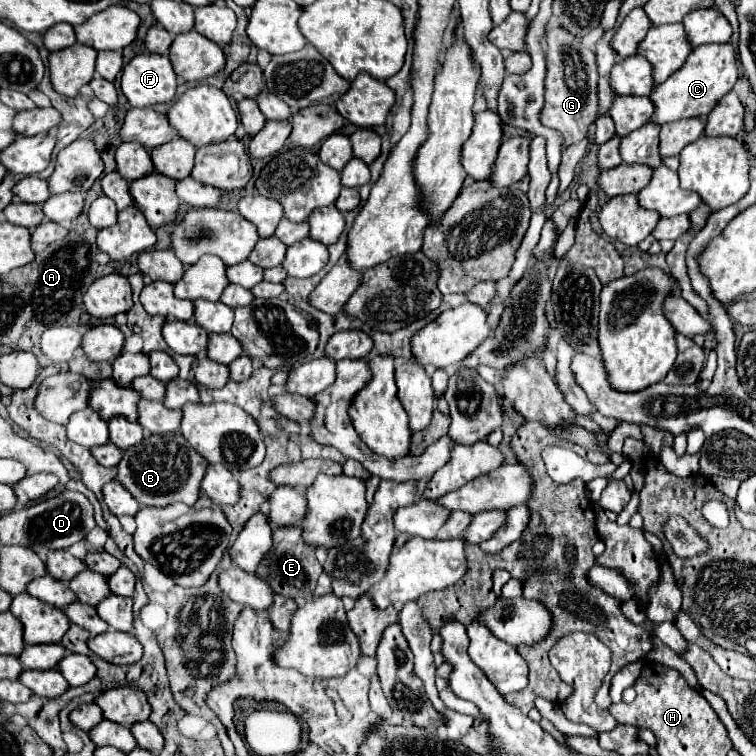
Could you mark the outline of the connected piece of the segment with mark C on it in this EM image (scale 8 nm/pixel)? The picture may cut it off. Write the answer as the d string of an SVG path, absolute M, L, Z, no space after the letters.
M711 43L703 47L695 47L687 57L685 65L671 75L671 79L657 85L651 93L651 101L655 103L653 123L669 123L687 117L705 117L719 103L723 95L727 95L737 81L737 51L731 43Z

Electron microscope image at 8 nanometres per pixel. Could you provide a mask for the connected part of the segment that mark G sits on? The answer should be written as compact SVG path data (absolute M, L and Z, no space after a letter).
M553 27L547 31L547 79L545 79L545 105L541 111L541 123L545 127L555 129L563 137L561 149L579 143L587 135L587 127L595 121L599 113L597 105L597 63L595 53L587 51L581 39L567 35L561 27Z

